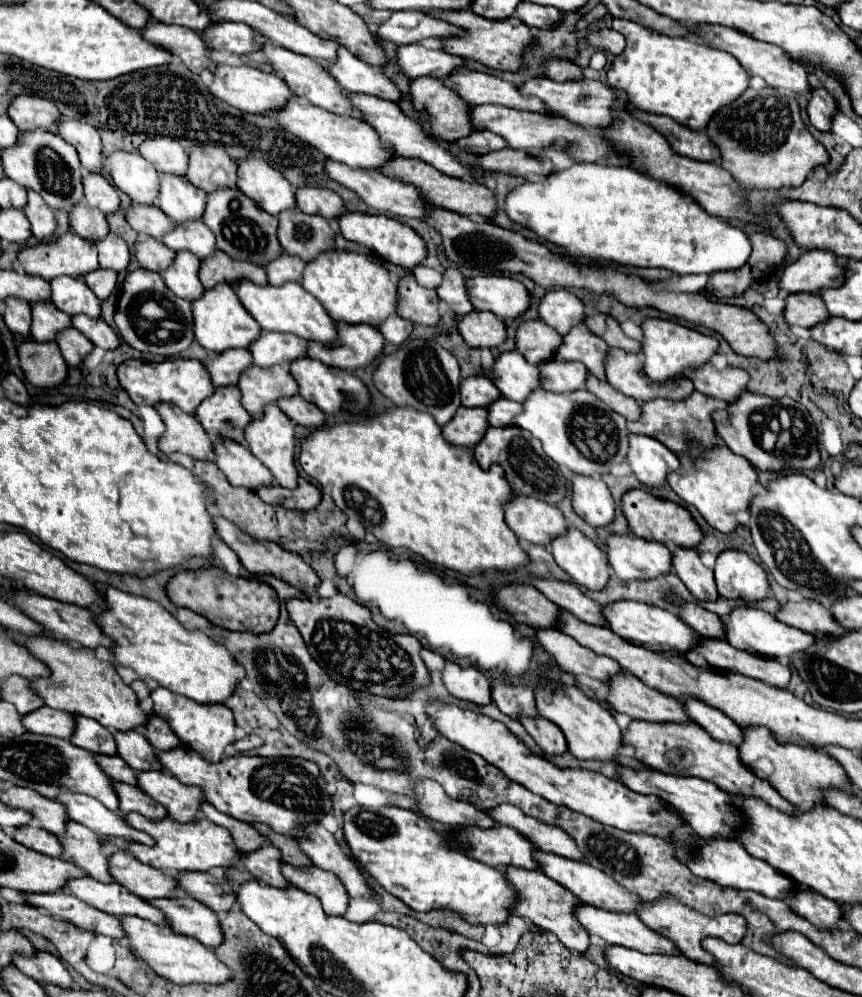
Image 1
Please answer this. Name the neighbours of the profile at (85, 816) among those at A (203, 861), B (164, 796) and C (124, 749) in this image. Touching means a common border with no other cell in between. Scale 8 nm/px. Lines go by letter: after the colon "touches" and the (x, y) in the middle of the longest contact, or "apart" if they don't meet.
A: touches (136, 829)
B: apart
C: apart

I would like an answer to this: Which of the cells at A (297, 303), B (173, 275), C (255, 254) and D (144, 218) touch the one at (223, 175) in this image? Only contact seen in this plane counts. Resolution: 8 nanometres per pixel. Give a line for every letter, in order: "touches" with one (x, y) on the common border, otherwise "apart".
A: apart
B: apart
C: touches (222, 188)
D: apart

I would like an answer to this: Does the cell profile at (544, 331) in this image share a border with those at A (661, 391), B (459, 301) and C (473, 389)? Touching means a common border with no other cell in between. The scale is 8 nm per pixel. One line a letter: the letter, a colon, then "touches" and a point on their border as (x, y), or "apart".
A: apart
B: apart
C: apart

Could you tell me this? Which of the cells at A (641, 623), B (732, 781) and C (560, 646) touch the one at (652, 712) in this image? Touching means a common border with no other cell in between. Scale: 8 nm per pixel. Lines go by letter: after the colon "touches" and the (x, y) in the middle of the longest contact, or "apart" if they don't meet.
A: apart
B: touches (660, 722)
C: touches (613, 676)

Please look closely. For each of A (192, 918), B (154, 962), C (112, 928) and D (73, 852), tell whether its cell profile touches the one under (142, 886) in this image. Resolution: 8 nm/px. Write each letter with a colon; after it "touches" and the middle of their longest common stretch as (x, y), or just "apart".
A: touches (164, 897)
B: apart
C: apart
D: touches (109, 869)

